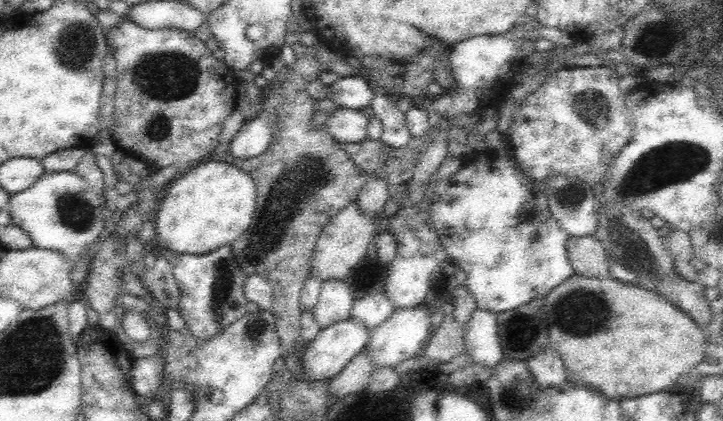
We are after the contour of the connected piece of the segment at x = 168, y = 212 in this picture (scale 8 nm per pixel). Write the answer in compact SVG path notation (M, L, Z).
M226 162L192 166L168 182L156 210L157 251L202 255L228 247L249 230L257 194L252 177Z

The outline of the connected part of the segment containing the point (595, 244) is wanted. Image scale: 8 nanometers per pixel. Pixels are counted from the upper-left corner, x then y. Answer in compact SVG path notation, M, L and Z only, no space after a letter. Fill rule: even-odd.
M570 236L570 238L568 238L568 242L566 242L566 249L569 260L571 261L576 274L590 278L598 277L599 274L609 276L608 256L606 255L606 251L604 251L602 244L598 241L598 239L596 239L596 236Z

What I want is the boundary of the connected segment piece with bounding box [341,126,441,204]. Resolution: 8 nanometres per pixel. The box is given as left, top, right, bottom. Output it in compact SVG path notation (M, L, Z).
M430 126L425 133L413 136L407 146L402 149L388 147L381 139L370 140L369 137L359 143L341 143L341 147L358 168L361 168L371 178L381 178L388 187L389 196L402 204L408 198L409 183L412 180L414 170L416 170L416 164L420 160L420 152L424 148L428 148L432 144L432 138L436 138L440 132L439 128Z

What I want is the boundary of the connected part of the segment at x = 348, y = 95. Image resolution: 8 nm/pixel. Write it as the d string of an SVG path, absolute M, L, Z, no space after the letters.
M354 74L340 77L333 82L329 86L327 96L339 107L368 111L374 93L374 89L364 76Z

